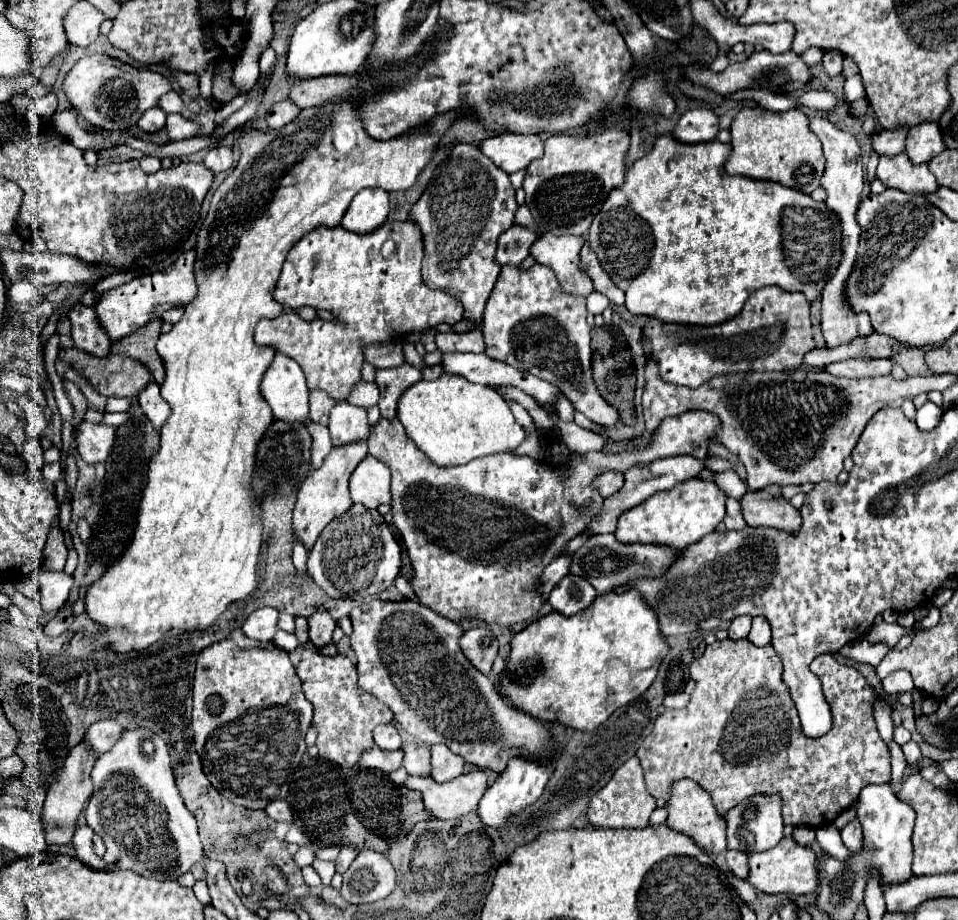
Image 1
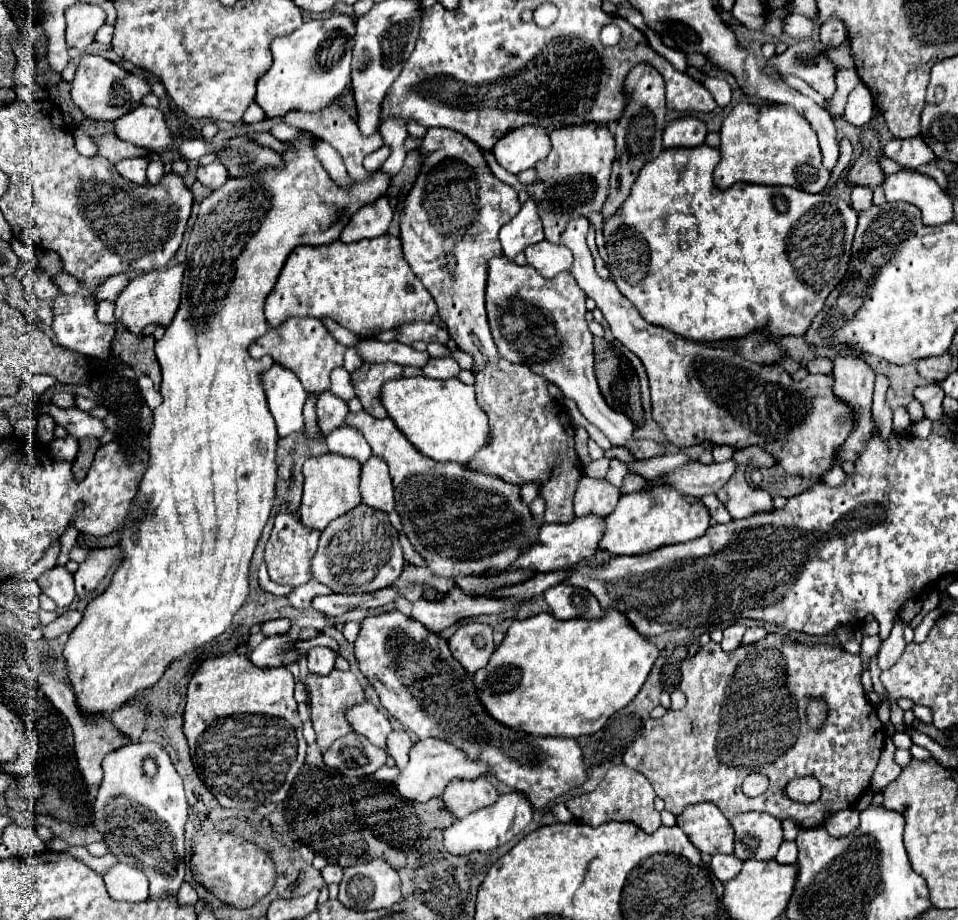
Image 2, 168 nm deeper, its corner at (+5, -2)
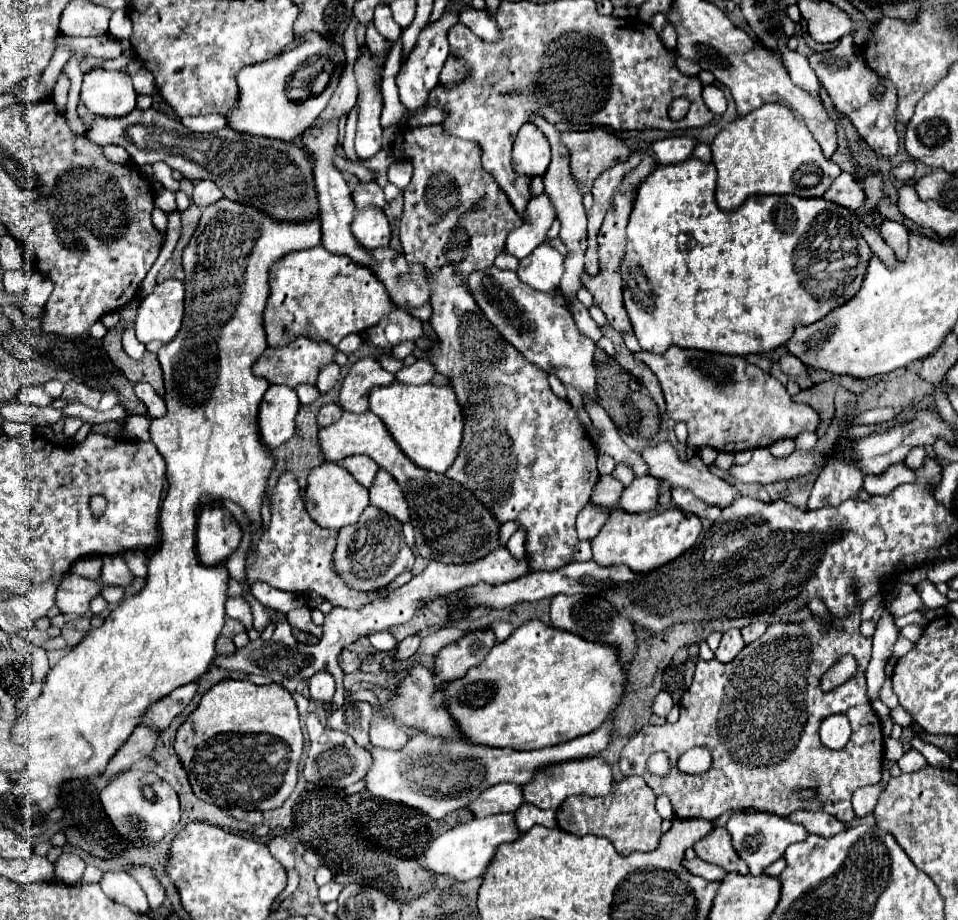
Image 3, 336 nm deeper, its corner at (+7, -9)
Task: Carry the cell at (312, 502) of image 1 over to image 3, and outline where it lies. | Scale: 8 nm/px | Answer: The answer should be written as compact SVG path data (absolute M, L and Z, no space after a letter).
M324 462L316 468L312 468L308 474L304 506L310 514L310 518L318 526L330 528L330 530L340 530L342 526L354 524L360 518L360 512L368 506L368 490L364 490L364 486L360 486L360 482L356 482L356 478L352 478L352 474L348 470L344 470L340 464Z

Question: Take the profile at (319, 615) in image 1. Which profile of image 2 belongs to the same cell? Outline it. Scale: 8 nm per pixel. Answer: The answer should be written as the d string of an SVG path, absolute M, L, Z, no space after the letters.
M314 647L308 651L308 669L312 675L328 675L334 669L336 655L328 647Z

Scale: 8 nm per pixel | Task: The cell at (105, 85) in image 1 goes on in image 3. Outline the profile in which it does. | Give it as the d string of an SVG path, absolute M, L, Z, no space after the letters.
M92 70L84 74L80 100L94 116L124 116L136 108L136 90L124 72Z

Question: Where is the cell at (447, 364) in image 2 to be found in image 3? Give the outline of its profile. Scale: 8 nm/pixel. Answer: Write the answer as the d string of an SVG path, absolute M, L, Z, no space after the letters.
M416 360L416 364L412 366L404 366L398 374L396 380L404 382L404 384L428 384L432 382L434 374L436 374L436 366L432 366L432 362L428 360Z

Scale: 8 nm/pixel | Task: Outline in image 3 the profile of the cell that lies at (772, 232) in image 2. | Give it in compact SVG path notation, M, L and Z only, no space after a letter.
M690 158L670 166L656 166L656 170L646 178L646 182L638 188L638 196L630 214L630 222L626 228L626 254L620 260L620 274L624 282L624 308L628 310L628 318L632 322L632 330L642 346L642 350L662 354L668 346L680 348L696 348L708 352L720 352L730 356L746 356L758 352L770 352L782 344L786 344L796 324L814 324L824 318L828 310L840 306L844 300L850 300L852 294L862 284L866 264L870 260L870 248L858 226L854 224L852 212L836 202L828 202L824 198L800 198L800 196L750 196L746 202L732 210L720 210L714 200L716 188L716 168L712 162L702 162L698 158Z

